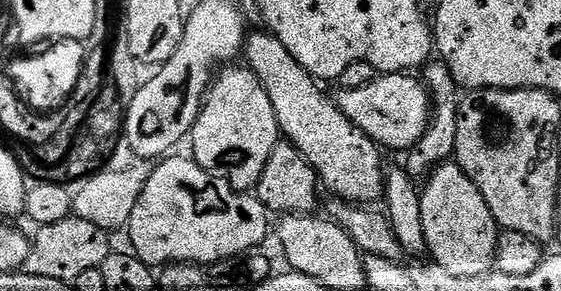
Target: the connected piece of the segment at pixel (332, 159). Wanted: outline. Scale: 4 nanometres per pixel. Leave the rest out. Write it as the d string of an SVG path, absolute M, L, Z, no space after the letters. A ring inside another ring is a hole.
M256 29L251 32L244 40L243 58L246 60L246 66L249 71L253 71L270 101L274 105L276 114L276 123L280 126L280 134L287 142L299 149L302 157L310 161L310 165L316 170L316 178L322 184L323 190L328 191L337 200L354 203L357 205L372 205L384 194L384 177L386 167L380 164L381 148L370 138L361 127L356 127L349 119L336 108L335 102L331 98L320 92L321 84L313 79L312 74L290 53L286 53L286 45L278 41L271 33L264 29Z

